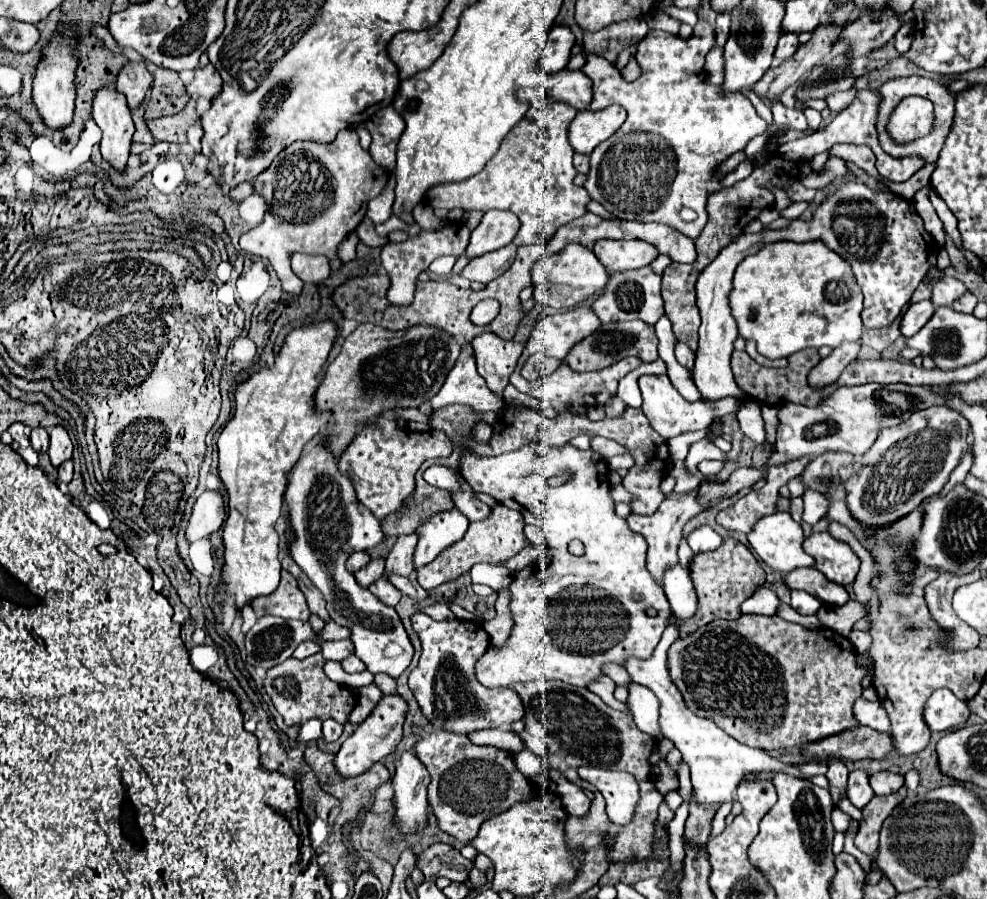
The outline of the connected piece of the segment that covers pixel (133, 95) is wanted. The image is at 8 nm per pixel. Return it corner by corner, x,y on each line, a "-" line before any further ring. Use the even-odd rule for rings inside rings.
136,60
136,62
128,62
120,70
116,80
116,90
126,96
128,108
134,110
144,100
146,92
150,90
150,84
152,84
152,76
148,74
144,60

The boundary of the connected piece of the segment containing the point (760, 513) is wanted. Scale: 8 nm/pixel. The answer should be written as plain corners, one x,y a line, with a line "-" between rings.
800,458
800,462
788,462
788,466
768,470
768,476
766,476
768,480
766,480
764,488
752,490
750,494
740,498
730,508
718,512
718,516
716,516
718,526
722,526
726,530
750,534
750,528
754,526
754,522
776,512
778,488
782,484
786,484
788,480
796,478
804,470
806,462
810,462
810,458

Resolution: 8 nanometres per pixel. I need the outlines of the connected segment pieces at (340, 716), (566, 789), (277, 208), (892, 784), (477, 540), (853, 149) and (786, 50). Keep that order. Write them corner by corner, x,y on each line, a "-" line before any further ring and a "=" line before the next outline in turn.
318,652
304,660
288,658
286,662
268,670
264,680
264,690
270,694
272,702
276,704
276,710
282,714
288,726
302,724
308,718
320,718
320,720
334,718
344,724
352,708
356,706
358,702
356,696
346,686
326,678
326,674
322,672
322,666
324,666
324,656
=
546,766
550,780
554,780
558,784
556,792
560,792
564,808
568,808
570,816
584,816
590,808
590,800
586,798
586,794
582,792
582,788
578,788
576,784
570,784
560,772
554,772
550,766
=
344,128
336,140
320,144
298,140
284,148
272,164
252,180
254,192
264,196
268,210
260,226
242,234
240,248
248,254
266,258
288,294
302,294
304,282
294,274
290,256
302,252
308,256
326,256
332,272
340,270
340,242
356,230
366,216
366,206
388,186
390,172
374,162
368,150
358,144
354,128
=
880,770
880,772
876,772
876,774
870,776
870,786
872,786
874,794
878,794
878,796
892,794
892,792
896,792
902,784
904,784
904,776
902,776
902,774
888,772
888,770
=
494,506
492,514
484,520
484,522
472,522
468,532
464,534
464,538
448,548
444,548
428,566
422,566
420,570
416,570
418,582
424,590
432,590
436,586
440,586
442,582
454,580
460,574
466,574
474,562
488,562
488,564
498,564
502,560
512,558
514,554
518,554
522,548
526,548
530,542
524,536
524,518
518,510
510,510
506,506
=
836,144
828,150
830,156
838,156
846,162
854,162
866,171
868,175
879,181
879,172
876,169
876,157
868,146
852,146
852,144
=
782,34
774,52
776,60
788,60
798,50
798,36
796,34

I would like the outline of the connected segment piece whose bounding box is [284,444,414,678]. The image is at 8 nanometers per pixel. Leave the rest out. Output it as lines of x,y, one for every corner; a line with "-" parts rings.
316,444
308,454
304,452
300,456
292,470
284,498
292,530
296,532
296,542
290,546
294,562
324,594
330,618
352,630
350,640
356,646
356,656
366,664
366,668
372,674
384,672
398,678
408,668
414,654
414,646
400,622
400,616
366,588
360,588
354,574
344,568
348,558
344,546
372,546
372,542
384,540
384,532
376,518
372,518
372,512
364,504
356,502
352,484
338,472
338,460
324,444

